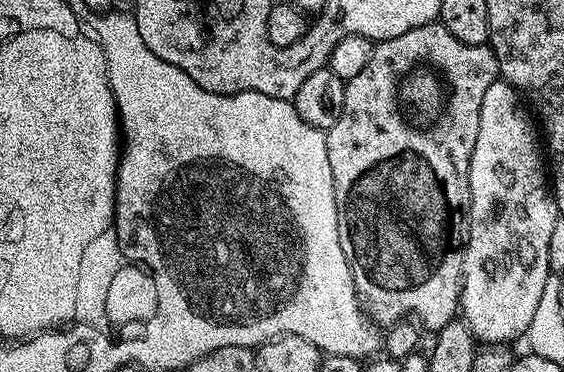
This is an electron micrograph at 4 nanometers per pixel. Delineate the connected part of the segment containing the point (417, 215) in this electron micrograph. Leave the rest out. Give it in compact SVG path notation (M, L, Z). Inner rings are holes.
M434 21L419 29L403 33L403 37L380 40L374 46L367 65L363 65L363 69L359 69L359 73L355 73L355 77L348 79L345 84L343 113L325 136L327 161L331 161L331 177L335 185L339 245L343 245L343 253L347 257L349 268L353 270L353 284L357 290L357 297L361 300L364 310L378 324L392 325L406 317L415 317L422 328L430 327L430 332L436 333L448 323L454 322L458 314L461 302L461 270L465 260L463 236L466 234L469 218L471 153L475 149L475 137L479 137L479 109L483 106L483 97L498 77L497 58L492 47L467 45L451 37L451 33L447 33L447 29L440 21Z

